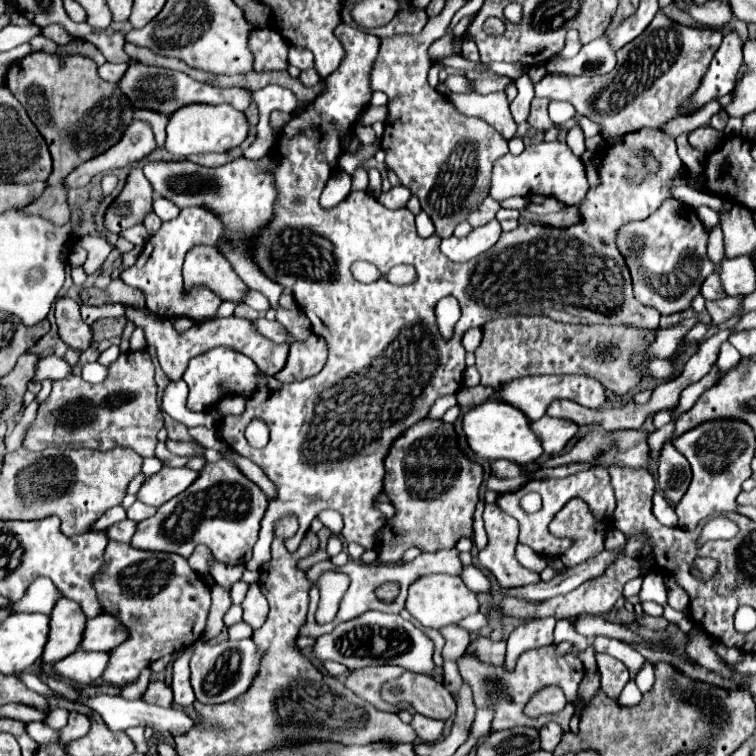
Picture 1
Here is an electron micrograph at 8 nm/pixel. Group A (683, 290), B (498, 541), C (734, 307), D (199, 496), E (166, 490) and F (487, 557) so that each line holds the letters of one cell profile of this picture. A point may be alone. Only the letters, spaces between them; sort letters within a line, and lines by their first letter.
A
B F
C
D
E

